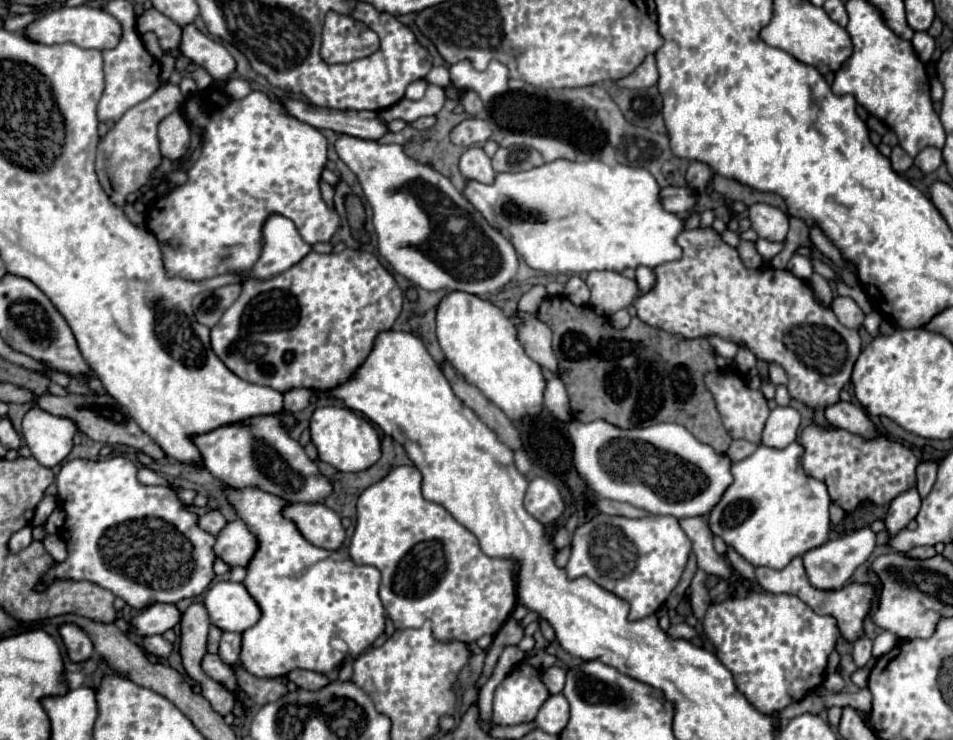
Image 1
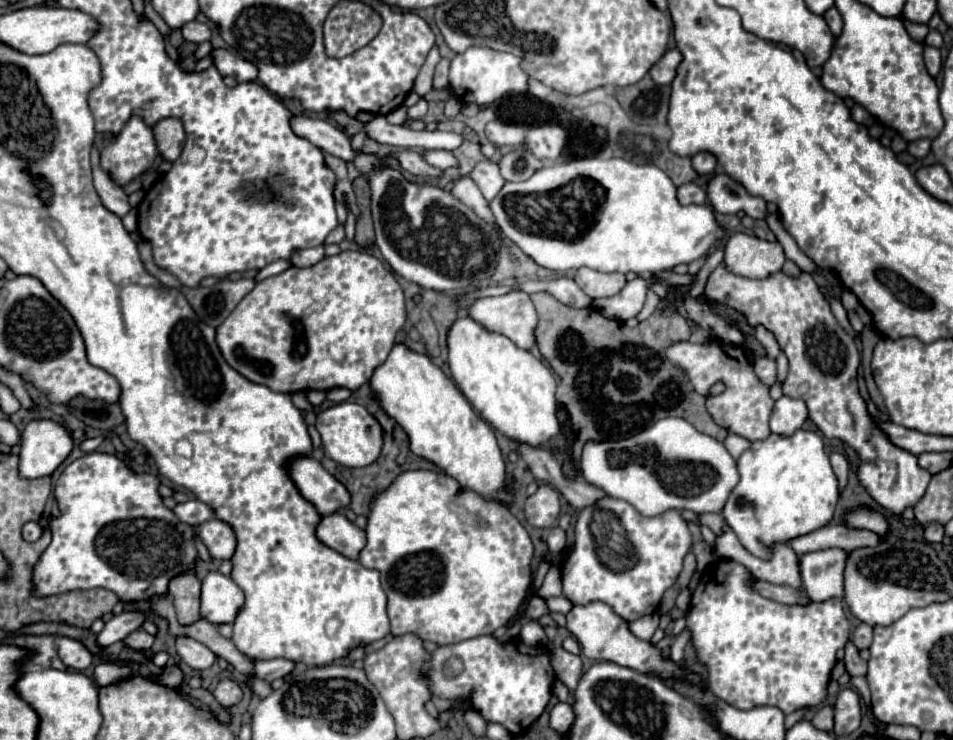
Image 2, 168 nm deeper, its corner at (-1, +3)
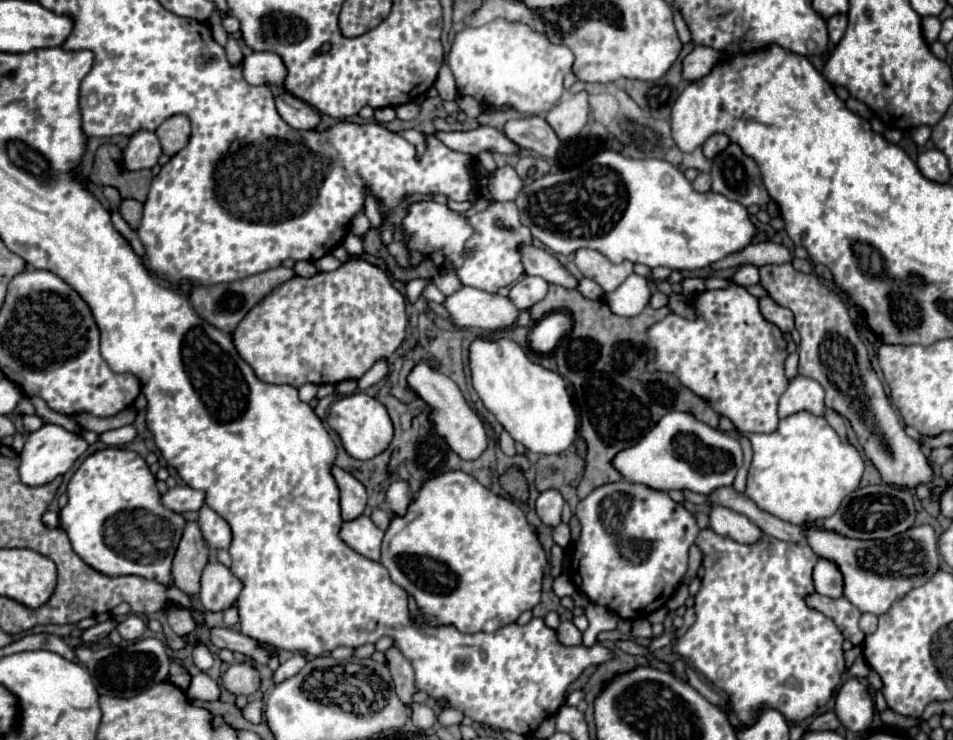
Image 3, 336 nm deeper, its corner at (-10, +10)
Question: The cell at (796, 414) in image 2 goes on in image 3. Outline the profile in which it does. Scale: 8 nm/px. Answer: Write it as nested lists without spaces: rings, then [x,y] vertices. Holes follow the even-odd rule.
[[[797,375],[779,401],[779,417],[785,419],[797,411],[809,411],[813,415],[823,415],[825,391],[823,387],[809,377]]]

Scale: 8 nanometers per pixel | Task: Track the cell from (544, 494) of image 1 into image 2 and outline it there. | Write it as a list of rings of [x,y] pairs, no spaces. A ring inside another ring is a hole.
[[[540,484],[538,490],[526,500],[526,518],[536,528],[554,526],[560,516],[560,494],[548,484]]]

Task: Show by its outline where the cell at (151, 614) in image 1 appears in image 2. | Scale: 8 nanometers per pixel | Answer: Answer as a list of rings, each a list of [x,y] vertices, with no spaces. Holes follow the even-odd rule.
[[[132,610],[132,612],[122,612],[118,616],[112,616],[106,622],[104,630],[98,634],[98,644],[106,648],[114,642],[120,642],[134,630],[142,628],[144,622],[146,622],[146,614],[142,610]]]

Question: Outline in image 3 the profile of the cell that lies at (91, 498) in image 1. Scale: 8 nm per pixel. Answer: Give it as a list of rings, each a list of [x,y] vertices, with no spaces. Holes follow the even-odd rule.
[[[115,447],[97,451],[95,455],[87,457],[83,465],[77,469],[77,473],[71,477],[67,485],[67,495],[69,501],[65,505],[65,511],[61,509],[59,513],[59,525],[67,531],[73,551],[77,551],[77,555],[85,563],[109,577],[139,575],[163,585],[171,583],[171,561],[181,539],[181,531],[185,527],[185,519],[179,513],[161,507],[155,477],[151,475],[141,455],[137,455],[135,451]]]

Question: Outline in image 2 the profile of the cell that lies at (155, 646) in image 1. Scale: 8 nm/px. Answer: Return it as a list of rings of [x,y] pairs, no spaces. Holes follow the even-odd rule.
[[[136,630],[136,632],[132,632],[128,638],[126,638],[126,644],[130,646],[130,648],[134,648],[134,650],[148,650],[148,648],[152,648],[154,646],[154,636],[150,636],[148,632],[144,632],[144,630]]]

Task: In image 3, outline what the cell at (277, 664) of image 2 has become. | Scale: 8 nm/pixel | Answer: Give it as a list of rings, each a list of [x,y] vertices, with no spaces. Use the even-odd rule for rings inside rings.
[[[211,627],[211,643],[219,649],[227,647],[231,651],[239,651],[239,653],[245,653],[247,657],[259,661],[259,663],[267,663],[269,659],[269,653],[265,649],[259,647],[257,641],[253,641],[251,637],[243,635],[243,633],[237,633],[229,627]]]

